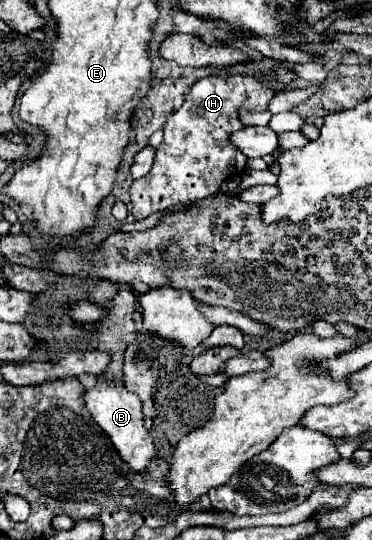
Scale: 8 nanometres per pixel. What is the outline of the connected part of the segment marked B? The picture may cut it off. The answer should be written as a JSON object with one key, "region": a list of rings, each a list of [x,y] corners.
{"region":[[[98,380],[98,384],[92,390],[86,390],[84,394],[86,408],[92,412],[92,418],[96,418],[96,424],[110,436],[114,448],[118,450],[120,458],[134,470],[134,472],[144,472],[148,464],[158,458],[158,450],[154,444],[152,434],[144,428],[144,418],[142,418],[142,402],[136,394],[128,392],[120,382],[106,382]]]}

